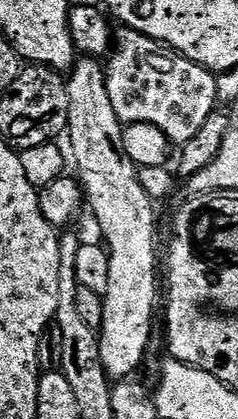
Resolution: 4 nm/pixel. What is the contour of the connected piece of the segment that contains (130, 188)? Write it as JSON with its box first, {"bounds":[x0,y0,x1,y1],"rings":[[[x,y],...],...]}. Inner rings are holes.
{"bounds":[67,57,159,380],"rings":[[[82,57],[72,67],[67,81],[71,96],[67,131],[67,138],[73,141],[71,158],[77,161],[76,173],[87,193],[88,203],[90,200],[93,204],[111,260],[111,284],[103,296],[105,319],[99,331],[103,364],[110,379],[129,380],[136,375],[133,373],[140,368],[149,350],[153,317],[159,314],[155,199],[147,196],[139,168],[125,147],[127,130],[111,102],[106,67],[96,58]]]}

